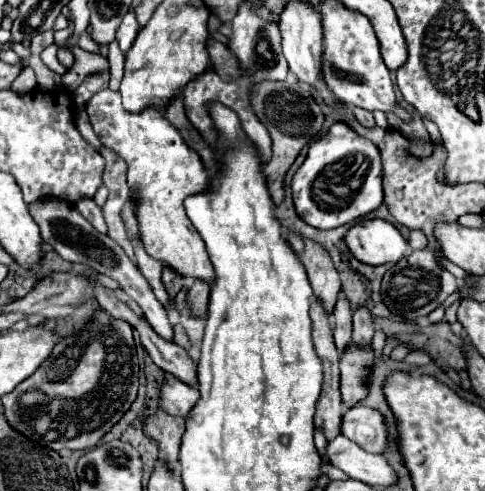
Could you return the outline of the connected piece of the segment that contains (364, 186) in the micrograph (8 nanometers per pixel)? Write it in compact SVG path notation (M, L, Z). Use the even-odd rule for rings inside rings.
M345 123L331 125L329 133L309 147L307 159L291 179L297 215L315 229L335 229L375 211L383 203L379 149L355 135Z

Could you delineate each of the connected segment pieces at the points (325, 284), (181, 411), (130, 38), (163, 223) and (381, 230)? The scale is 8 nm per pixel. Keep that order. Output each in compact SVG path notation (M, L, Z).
M289 235L287 241L307 271L309 283L313 287L313 297L323 303L327 313L333 313L341 289L341 279L329 259L329 253L319 243L301 239L299 235Z
M165 375L163 387L159 393L159 409L169 415L181 415L187 417L193 409L193 403L197 403L199 391L191 385L185 385L173 375Z
M129 11L123 17L123 21L121 21L119 29L117 29L117 35L115 35L115 39L117 39L123 55L129 51L129 47L131 47L133 41L135 41L135 37L137 37L137 19L135 13Z
M107 89L107 93L93 95L87 103L87 113L101 143L117 151L129 165L127 181L137 195L137 221L145 251L181 277L201 279L207 285L213 285L215 269L201 235L191 225L183 207L187 197L209 191L209 175L201 157L183 143L179 131L161 111L151 107L137 115L123 111L119 91Z
M365 219L353 225L345 233L345 245L353 257L373 267L397 263L407 251L407 241L385 219Z

